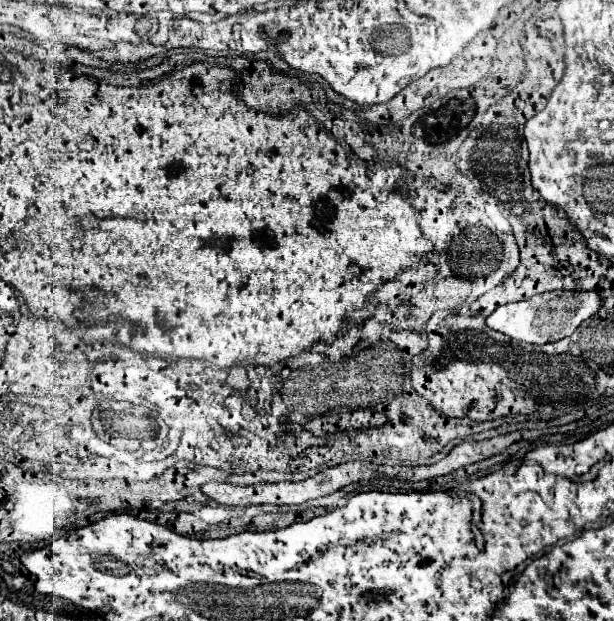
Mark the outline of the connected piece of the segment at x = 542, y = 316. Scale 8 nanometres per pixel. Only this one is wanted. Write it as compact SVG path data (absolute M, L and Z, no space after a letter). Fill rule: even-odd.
M536 294L532 296L532 306L528 306L528 310L532 310L532 314L524 314L524 300L504 304L488 316L486 324L492 330L528 344L548 344L568 338L584 320L588 320L588 314L584 314L584 318L576 318L576 302L572 302L572 298L564 298L564 302L560 302L560 298L540 298L540 294ZM560 306L568 306L568 310L560 310Z

